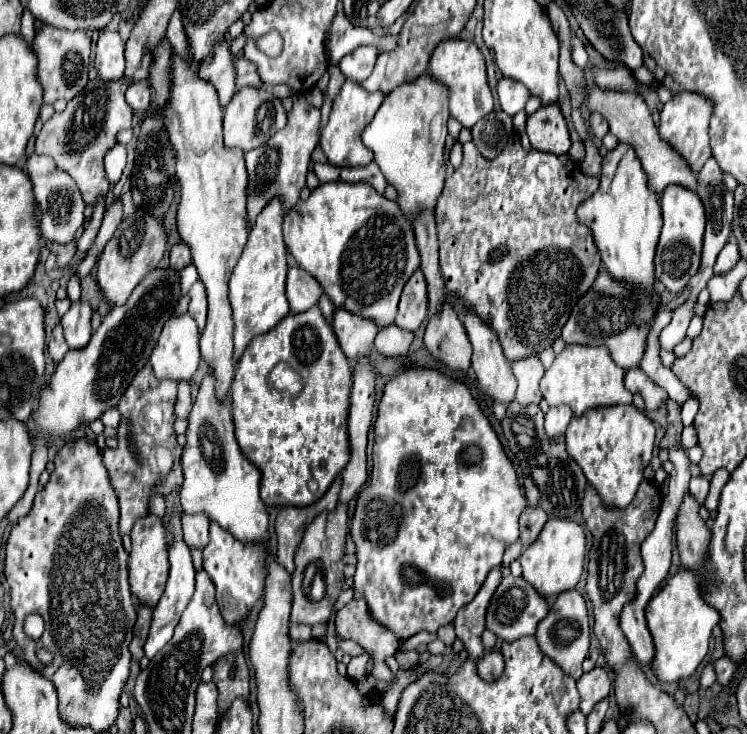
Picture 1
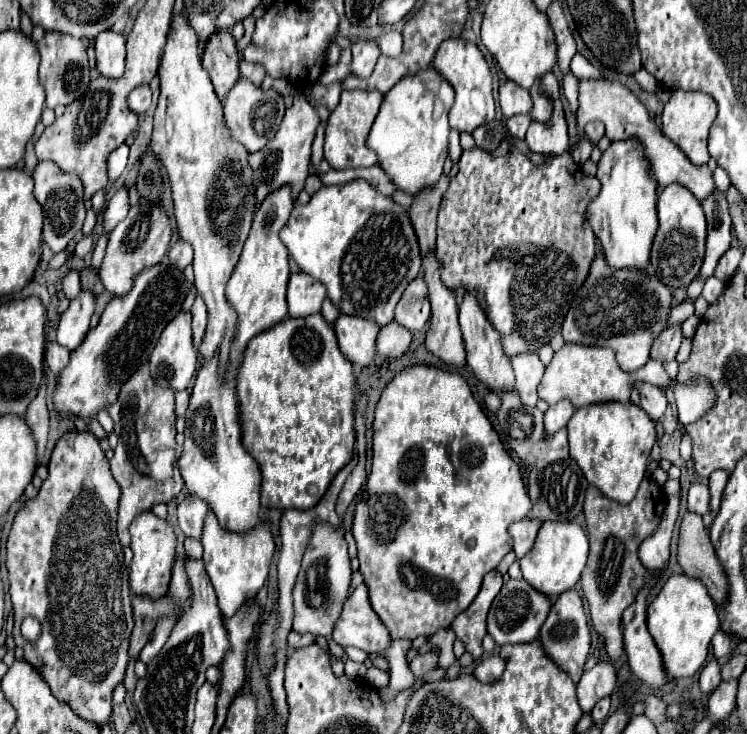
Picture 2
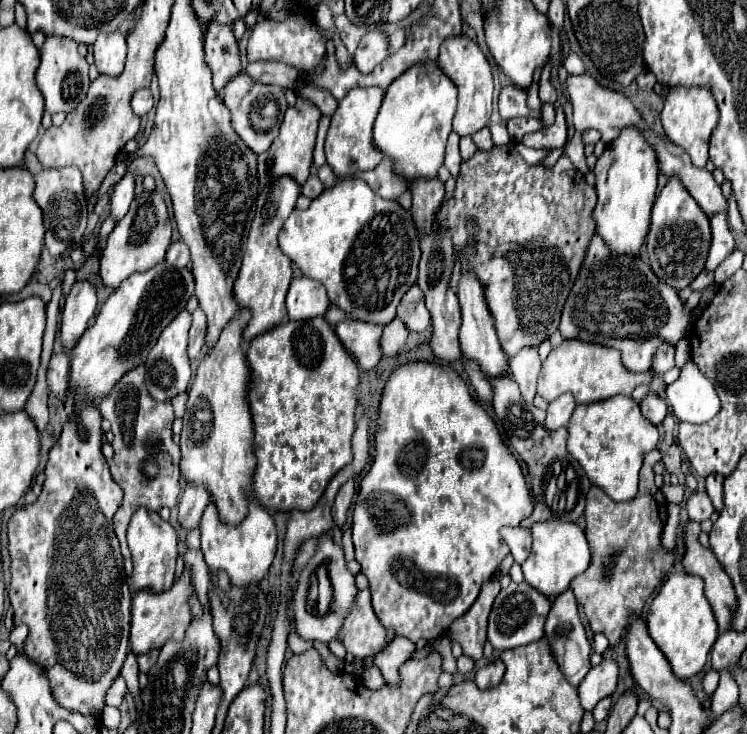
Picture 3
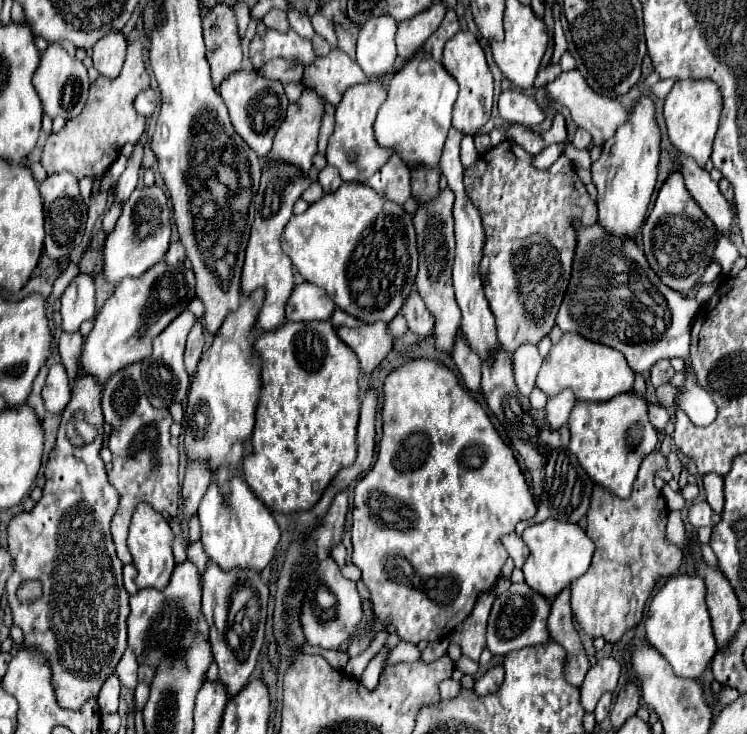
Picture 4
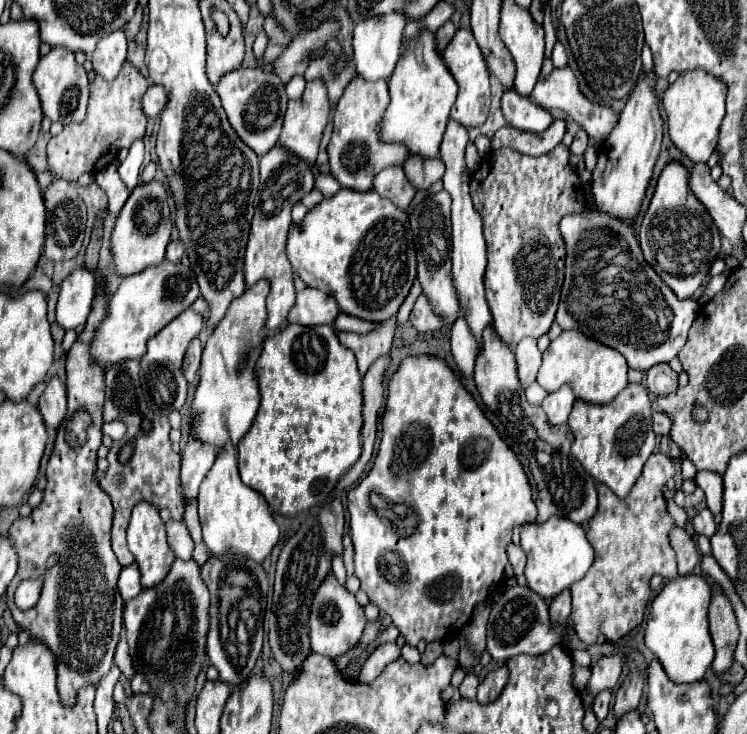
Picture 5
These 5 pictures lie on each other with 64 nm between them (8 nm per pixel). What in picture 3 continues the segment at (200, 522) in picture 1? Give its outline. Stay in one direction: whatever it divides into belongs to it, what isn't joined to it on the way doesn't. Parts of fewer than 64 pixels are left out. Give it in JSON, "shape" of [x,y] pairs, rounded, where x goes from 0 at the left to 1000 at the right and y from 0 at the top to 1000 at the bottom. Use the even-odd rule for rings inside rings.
{"shape":[[[249,657],[241,687],[238,687],[238,711],[249,719],[257,722],[268,714],[268,703],[273,698],[273,689],[278,687],[278,668],[270,659],[257,659]]]}

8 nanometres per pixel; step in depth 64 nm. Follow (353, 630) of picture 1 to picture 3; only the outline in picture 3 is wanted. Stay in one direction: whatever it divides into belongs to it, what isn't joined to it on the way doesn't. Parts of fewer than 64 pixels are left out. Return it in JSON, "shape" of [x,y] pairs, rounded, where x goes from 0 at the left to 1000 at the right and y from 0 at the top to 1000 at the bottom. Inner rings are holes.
{"shape":[[[479,807],[479,817],[471,828],[471,837],[466,837],[466,845],[455,858],[455,872],[463,880],[466,894],[490,896],[490,886],[511,886],[514,869],[517,861],[498,831],[495,807]],[[501,905],[493,907],[493,910],[487,913],[483,925],[486,932],[497,940],[505,940],[515,932],[511,917],[503,910],[503,907],[501,907]]]}

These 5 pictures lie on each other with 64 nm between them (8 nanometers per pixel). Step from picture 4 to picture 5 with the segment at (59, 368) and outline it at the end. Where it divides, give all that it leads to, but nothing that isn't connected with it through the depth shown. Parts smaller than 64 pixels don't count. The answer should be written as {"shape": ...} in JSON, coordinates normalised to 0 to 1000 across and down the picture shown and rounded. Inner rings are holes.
{"shape":[[[70,512],[67,520],[62,523],[62,531],[54,540],[51,556],[62,575],[62,583],[78,586],[88,567],[88,526],[78,518],[78,512]]]}

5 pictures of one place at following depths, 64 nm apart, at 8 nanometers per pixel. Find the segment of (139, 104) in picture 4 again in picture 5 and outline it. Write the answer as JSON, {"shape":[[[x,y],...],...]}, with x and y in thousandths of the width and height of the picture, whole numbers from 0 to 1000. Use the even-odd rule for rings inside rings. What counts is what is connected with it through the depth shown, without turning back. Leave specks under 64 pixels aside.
{"shape":[[[203,114],[193,134],[190,134],[190,153],[198,158],[198,161],[212,161],[217,147],[220,147],[220,139],[222,139],[222,125],[217,117],[212,114]]]}

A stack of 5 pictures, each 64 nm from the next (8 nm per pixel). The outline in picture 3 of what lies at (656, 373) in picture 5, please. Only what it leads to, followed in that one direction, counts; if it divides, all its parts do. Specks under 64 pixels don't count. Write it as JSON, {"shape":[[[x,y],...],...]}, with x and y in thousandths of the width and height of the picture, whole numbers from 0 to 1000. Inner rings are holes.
{"shape":[[[884,474],[884,480],[878,480],[878,490],[876,490],[876,507],[881,515],[889,512],[889,507],[894,507],[902,499],[902,477],[900,474]]]}

